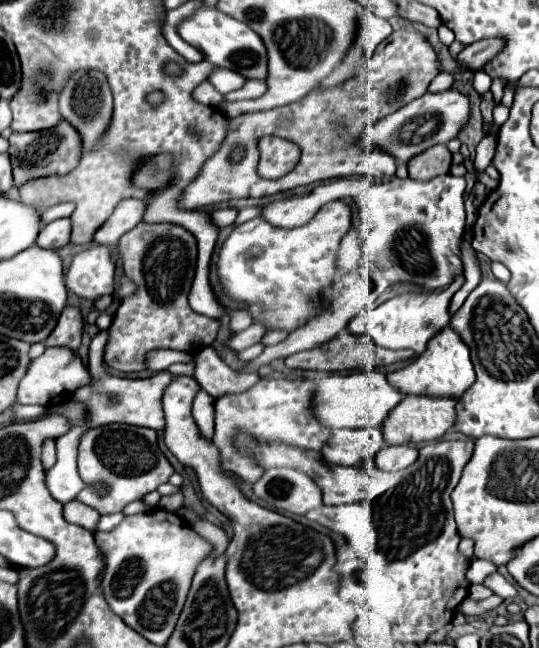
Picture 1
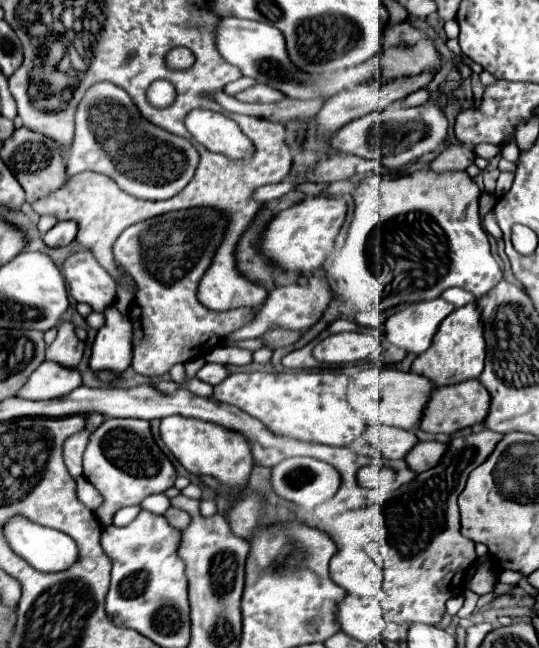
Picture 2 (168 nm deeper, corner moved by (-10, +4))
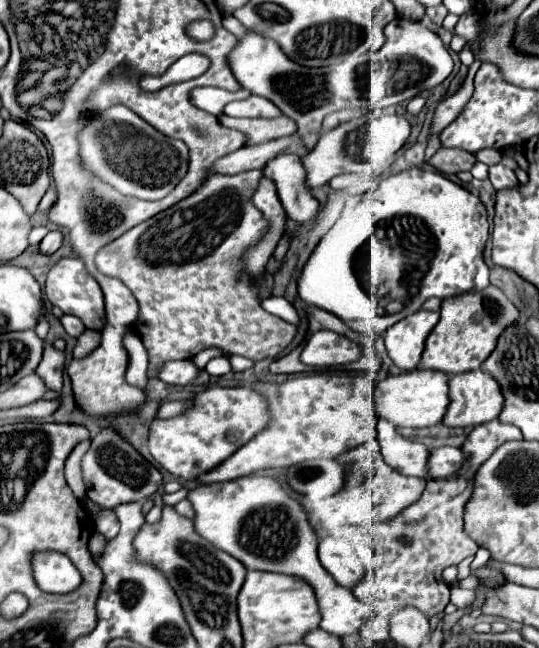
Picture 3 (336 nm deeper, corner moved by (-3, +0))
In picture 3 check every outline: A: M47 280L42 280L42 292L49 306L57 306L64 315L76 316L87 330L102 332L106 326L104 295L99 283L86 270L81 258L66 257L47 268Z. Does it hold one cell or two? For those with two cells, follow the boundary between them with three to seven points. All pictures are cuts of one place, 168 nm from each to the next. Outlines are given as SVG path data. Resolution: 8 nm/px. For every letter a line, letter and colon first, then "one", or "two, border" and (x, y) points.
A: one

